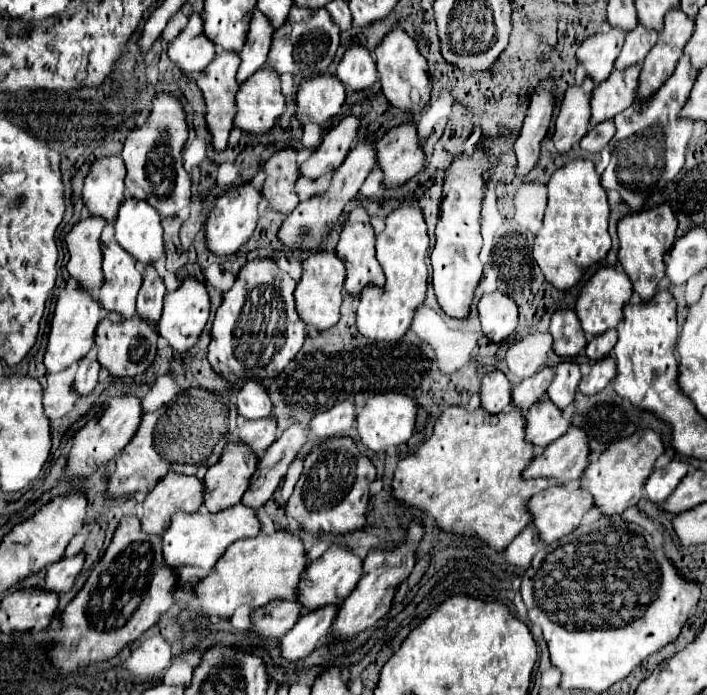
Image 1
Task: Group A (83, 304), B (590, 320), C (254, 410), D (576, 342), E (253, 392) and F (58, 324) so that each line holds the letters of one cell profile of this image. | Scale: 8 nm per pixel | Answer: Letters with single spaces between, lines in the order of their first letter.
A F
B
C E
D

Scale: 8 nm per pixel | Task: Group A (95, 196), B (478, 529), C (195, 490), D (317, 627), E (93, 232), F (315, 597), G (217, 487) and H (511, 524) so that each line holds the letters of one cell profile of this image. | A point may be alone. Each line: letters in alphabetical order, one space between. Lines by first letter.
A
B H
C
D
E
F
G

